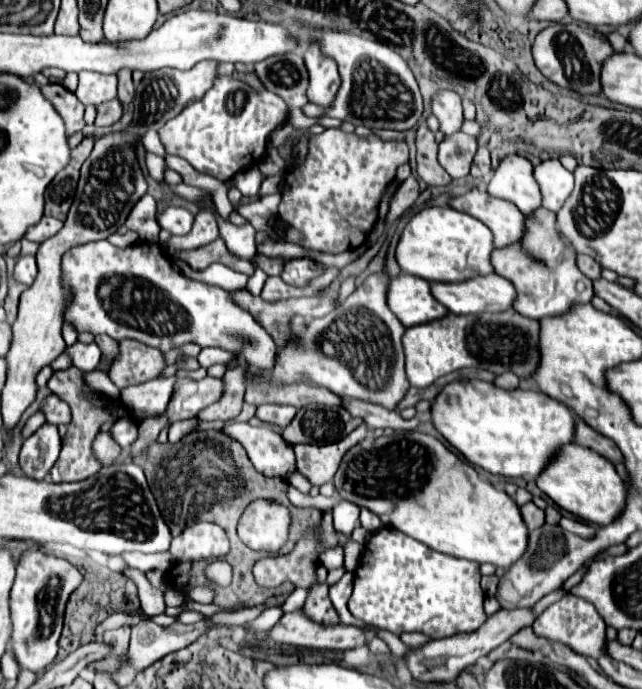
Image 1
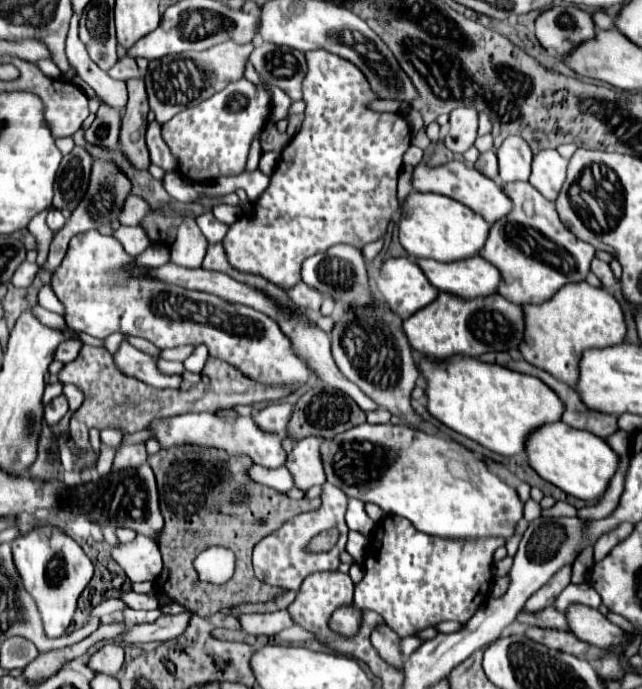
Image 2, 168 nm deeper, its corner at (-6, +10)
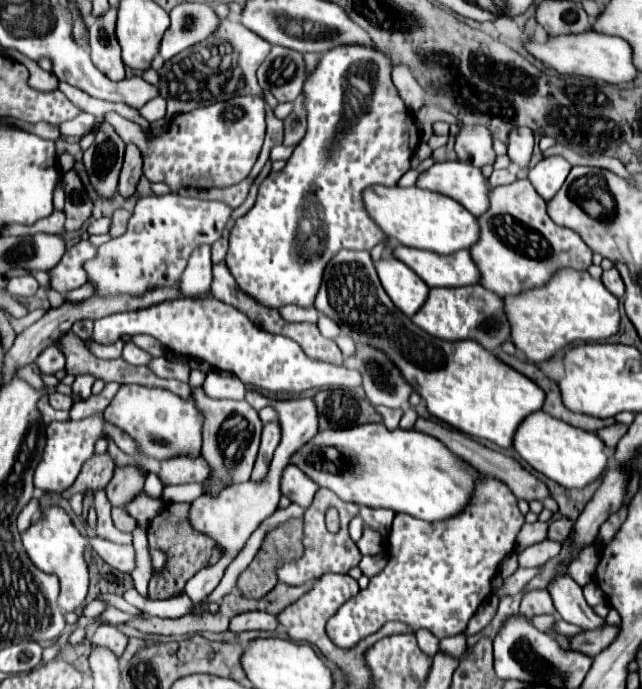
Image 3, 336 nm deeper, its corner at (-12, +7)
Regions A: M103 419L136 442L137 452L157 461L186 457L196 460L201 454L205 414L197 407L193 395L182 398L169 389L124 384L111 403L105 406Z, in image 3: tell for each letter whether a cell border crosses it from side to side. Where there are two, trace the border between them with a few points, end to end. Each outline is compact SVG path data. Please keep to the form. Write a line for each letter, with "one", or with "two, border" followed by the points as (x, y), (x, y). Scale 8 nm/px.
A: one

